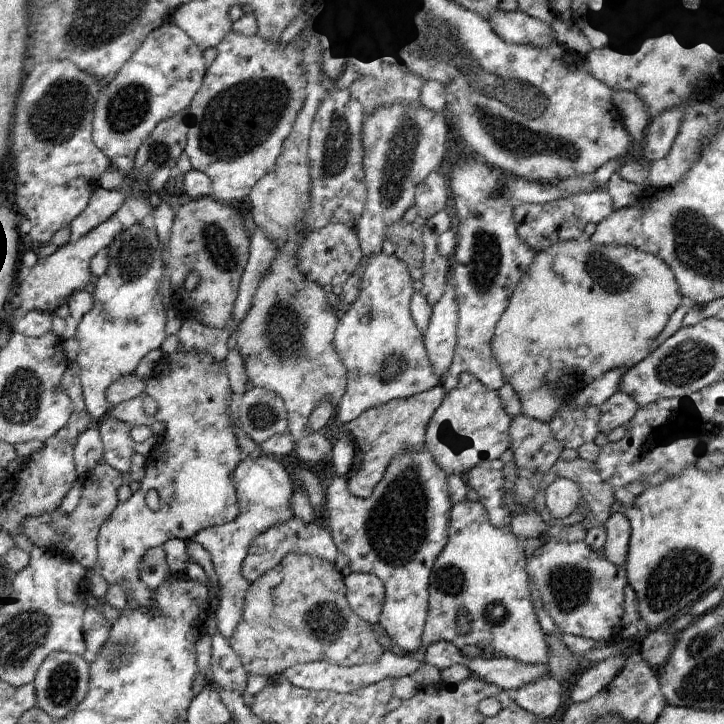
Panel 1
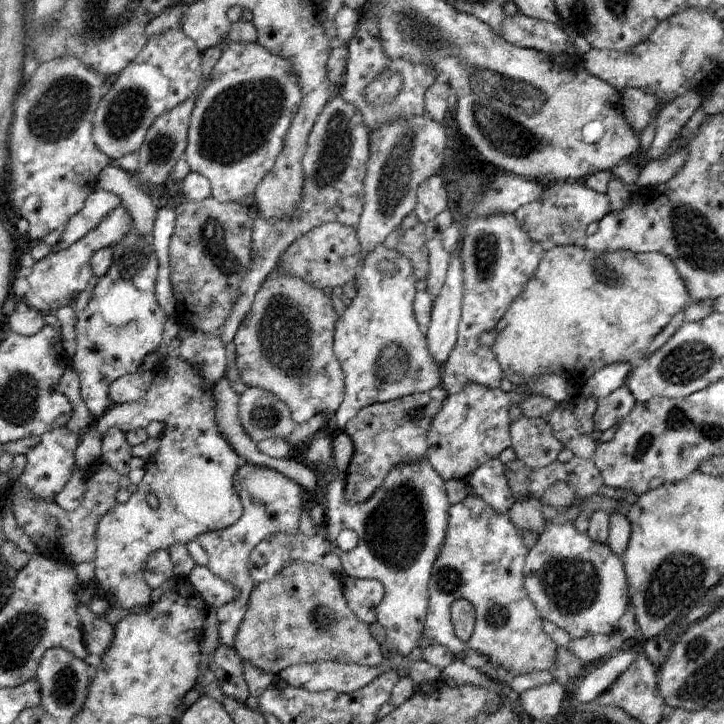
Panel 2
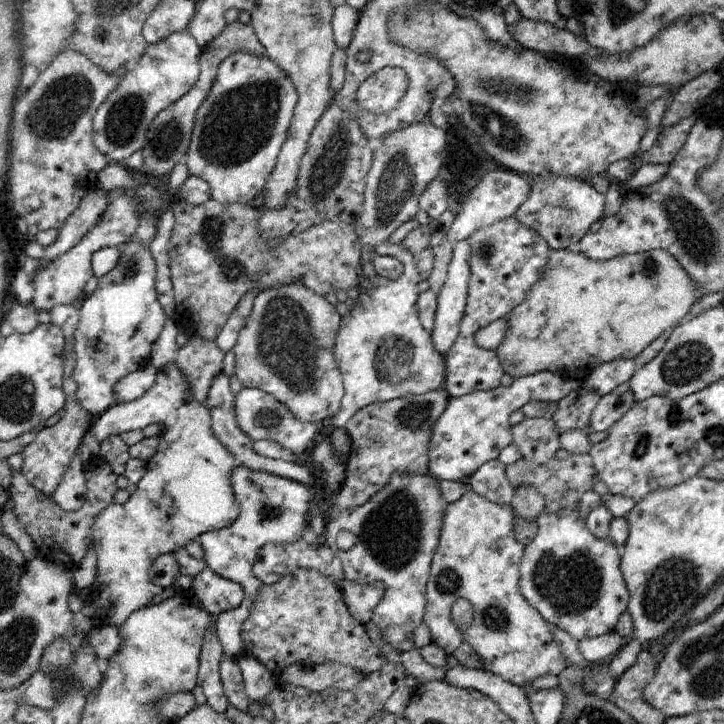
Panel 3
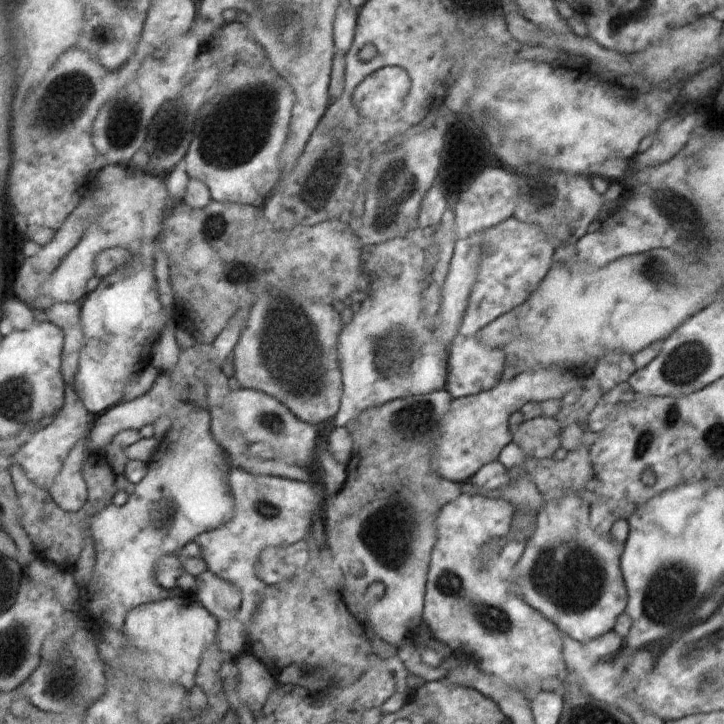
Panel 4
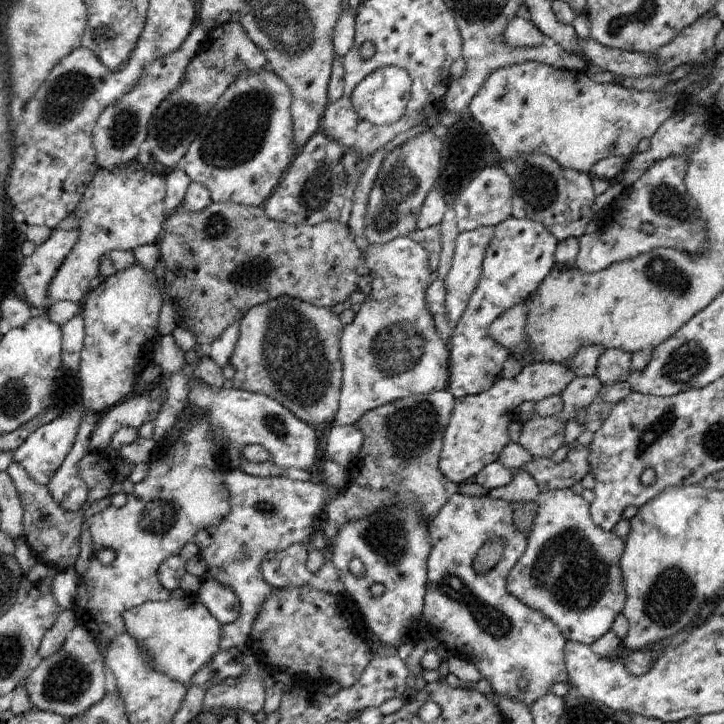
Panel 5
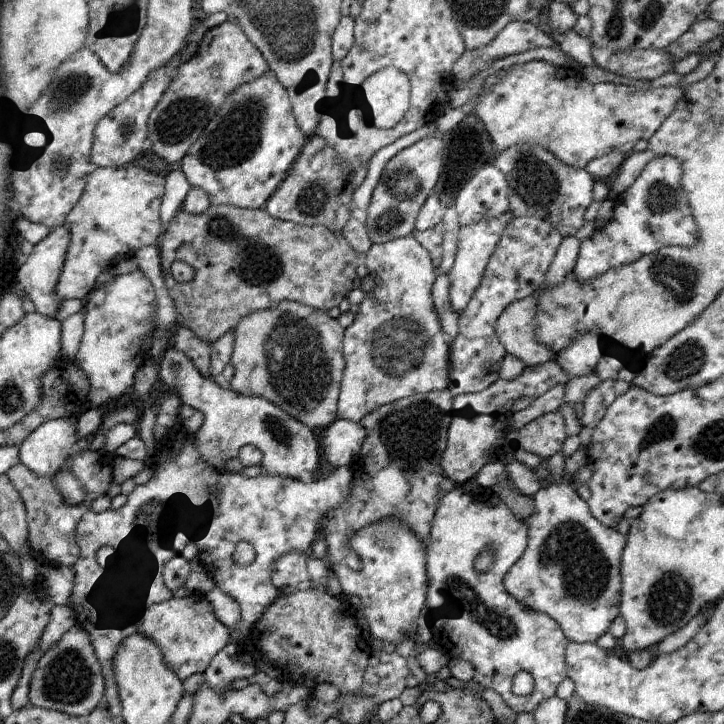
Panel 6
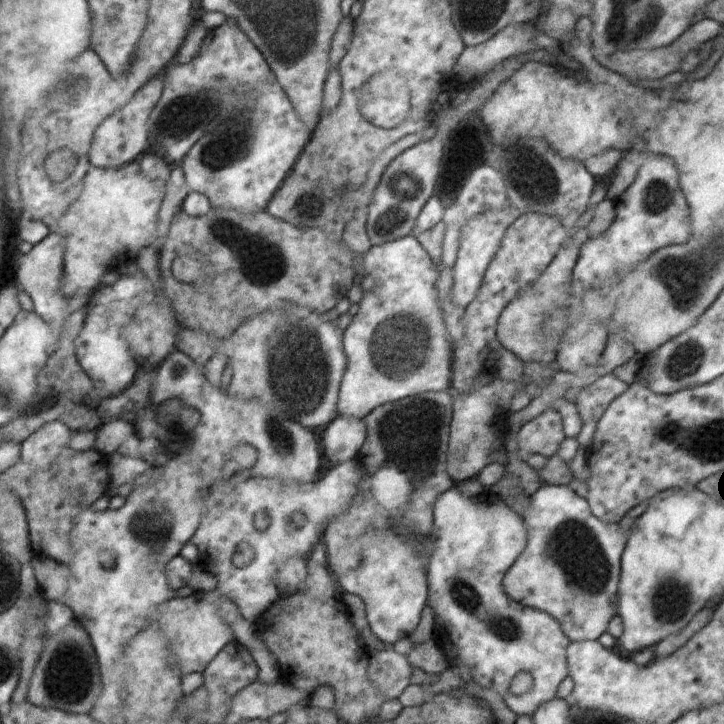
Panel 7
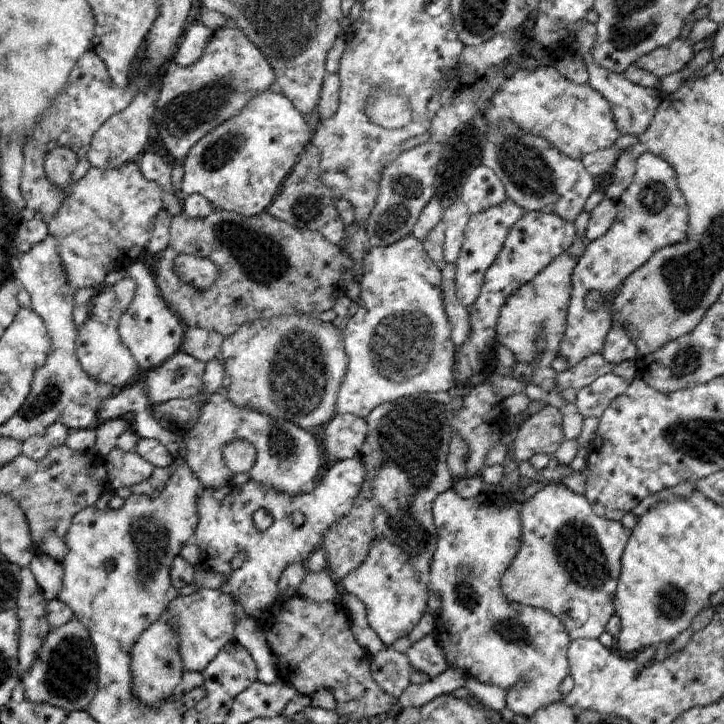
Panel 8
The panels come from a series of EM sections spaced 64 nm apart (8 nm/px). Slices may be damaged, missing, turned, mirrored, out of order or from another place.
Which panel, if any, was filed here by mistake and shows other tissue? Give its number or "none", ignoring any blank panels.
none

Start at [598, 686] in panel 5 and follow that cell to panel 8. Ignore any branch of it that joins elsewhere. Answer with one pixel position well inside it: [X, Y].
[651, 698]

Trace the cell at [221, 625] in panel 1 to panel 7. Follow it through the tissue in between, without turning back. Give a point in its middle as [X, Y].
[259, 512]

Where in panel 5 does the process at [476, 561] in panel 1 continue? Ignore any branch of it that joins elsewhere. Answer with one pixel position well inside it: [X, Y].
[475, 545]

